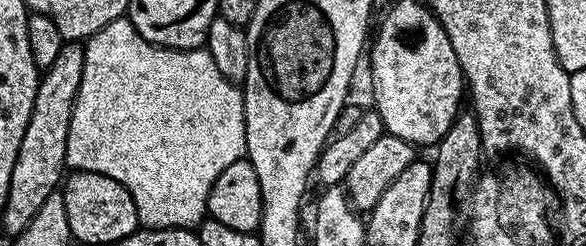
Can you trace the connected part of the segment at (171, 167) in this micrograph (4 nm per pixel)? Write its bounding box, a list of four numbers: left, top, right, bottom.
[67,18,247,229]

